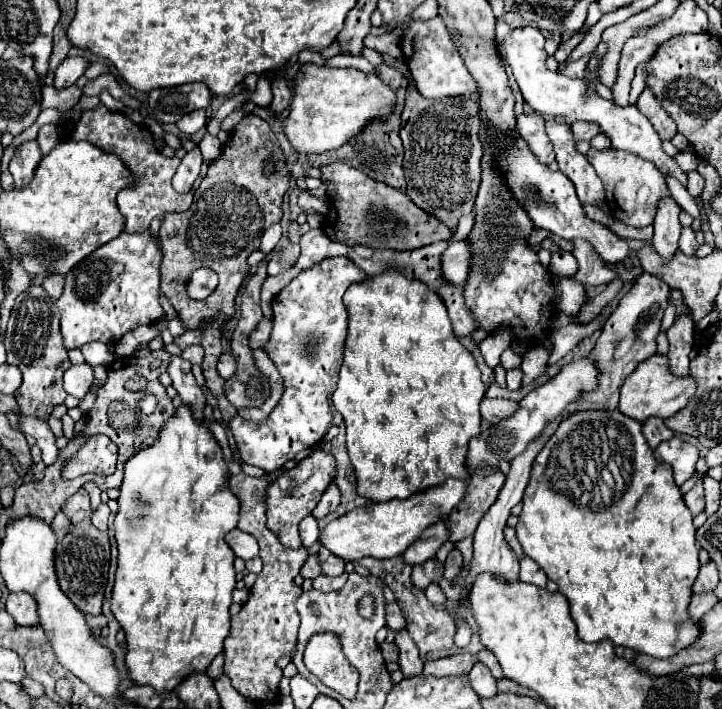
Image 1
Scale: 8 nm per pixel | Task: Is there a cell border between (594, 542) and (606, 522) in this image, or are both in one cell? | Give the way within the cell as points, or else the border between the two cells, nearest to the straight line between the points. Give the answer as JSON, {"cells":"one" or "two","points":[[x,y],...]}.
{"cells":"one","points":[[605,531]]}

